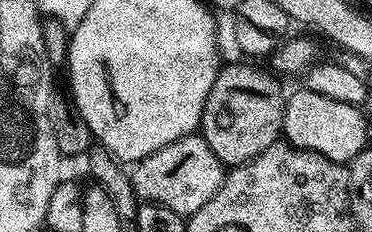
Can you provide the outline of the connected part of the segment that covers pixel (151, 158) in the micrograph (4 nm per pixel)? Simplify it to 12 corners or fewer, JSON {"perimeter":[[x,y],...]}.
{"perimeter":[[190,136],[132,167],[138,199],[188,216],[226,167]]}

